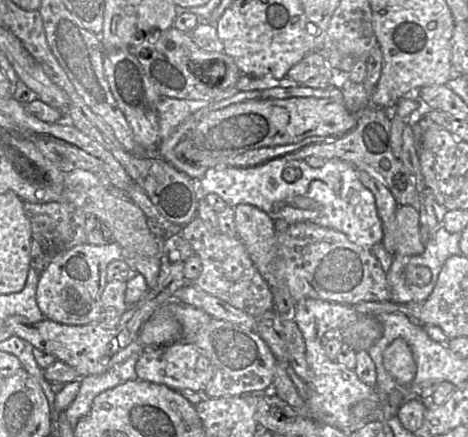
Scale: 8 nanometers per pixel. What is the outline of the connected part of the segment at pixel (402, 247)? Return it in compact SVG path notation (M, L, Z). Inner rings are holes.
M410 205L399 206L395 220L396 254L413 256L424 252L420 228L419 209Z

